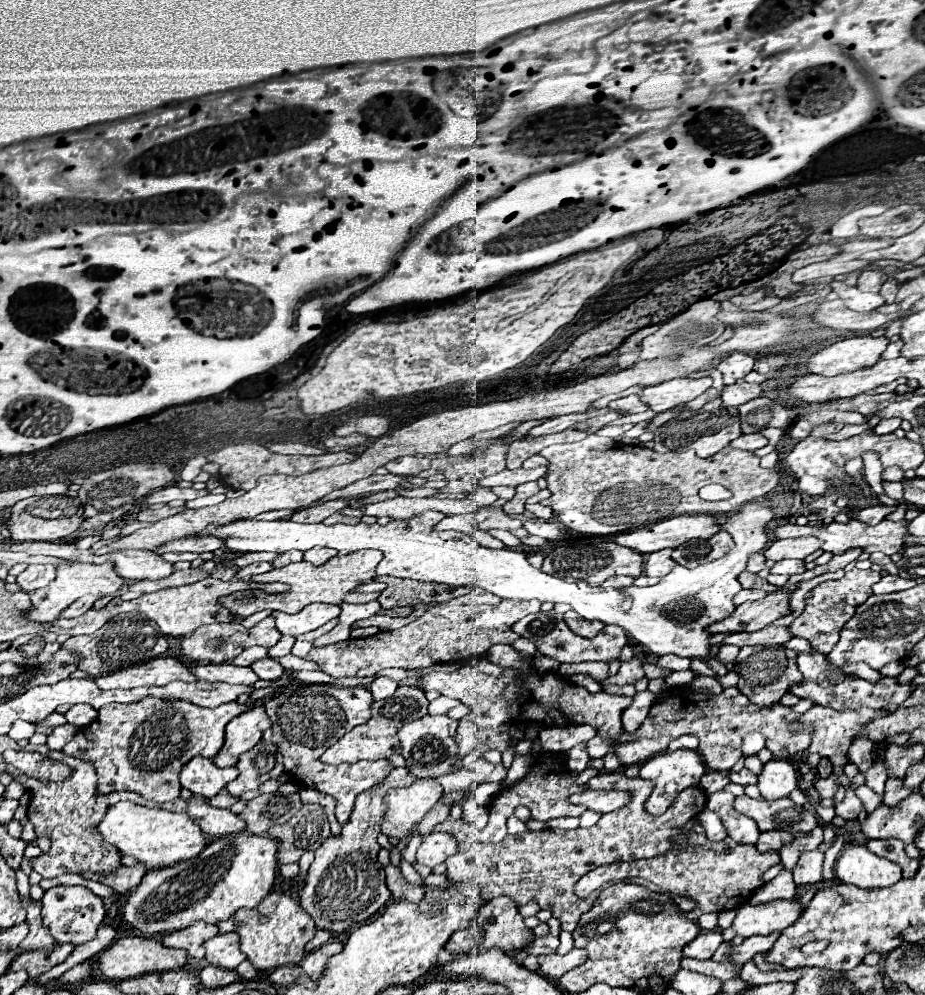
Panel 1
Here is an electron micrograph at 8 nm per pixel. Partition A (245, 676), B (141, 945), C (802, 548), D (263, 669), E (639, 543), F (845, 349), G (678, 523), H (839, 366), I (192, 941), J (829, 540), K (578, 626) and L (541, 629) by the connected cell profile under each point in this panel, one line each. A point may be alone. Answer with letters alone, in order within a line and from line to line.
A
B
C
D
E G
F H
I
J
K
L

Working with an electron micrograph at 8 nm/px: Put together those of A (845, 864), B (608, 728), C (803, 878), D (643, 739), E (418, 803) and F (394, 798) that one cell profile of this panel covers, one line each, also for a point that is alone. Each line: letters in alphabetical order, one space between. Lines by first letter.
A
B
C
D
E F

